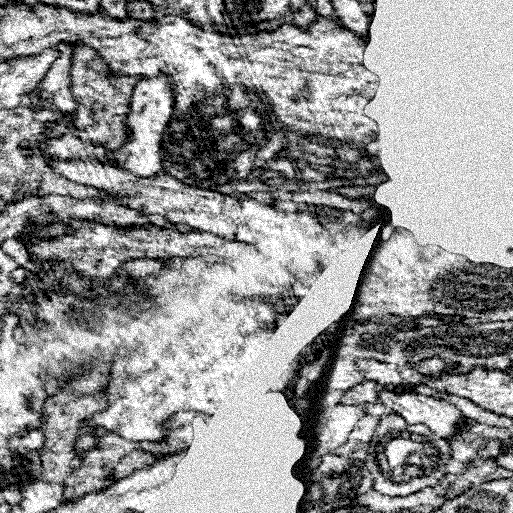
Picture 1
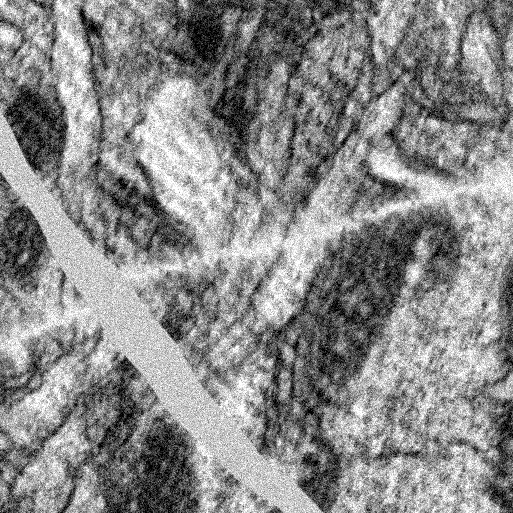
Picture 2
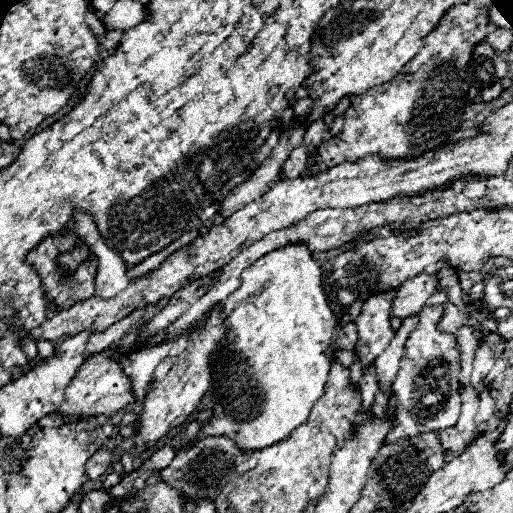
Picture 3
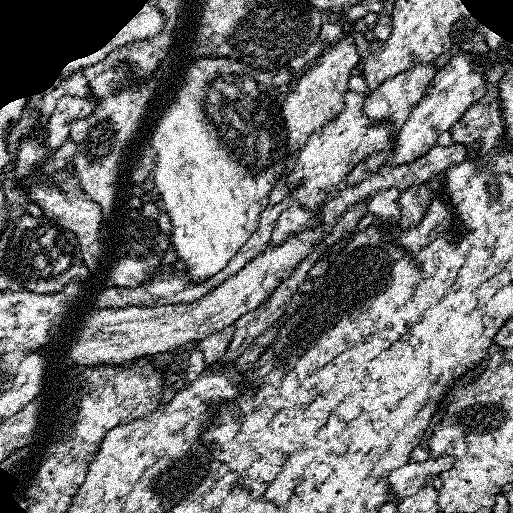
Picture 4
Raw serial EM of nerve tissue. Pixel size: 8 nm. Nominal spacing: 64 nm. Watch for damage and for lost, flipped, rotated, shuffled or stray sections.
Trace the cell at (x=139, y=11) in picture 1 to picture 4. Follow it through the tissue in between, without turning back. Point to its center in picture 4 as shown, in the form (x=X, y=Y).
(x=506, y=337)

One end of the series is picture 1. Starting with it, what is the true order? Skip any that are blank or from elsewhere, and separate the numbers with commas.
1, 2, 3, 4

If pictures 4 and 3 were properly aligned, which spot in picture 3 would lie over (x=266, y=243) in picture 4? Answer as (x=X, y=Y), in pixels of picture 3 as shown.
(x=233, y=262)

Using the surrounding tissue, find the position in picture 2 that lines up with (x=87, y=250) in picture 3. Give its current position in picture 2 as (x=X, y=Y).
(x=417, y=166)

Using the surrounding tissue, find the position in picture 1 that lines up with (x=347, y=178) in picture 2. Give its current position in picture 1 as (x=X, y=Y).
(x=165, y=197)

